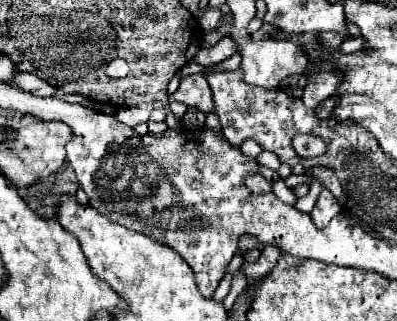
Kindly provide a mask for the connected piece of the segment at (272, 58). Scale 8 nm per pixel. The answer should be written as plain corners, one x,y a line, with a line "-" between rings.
234,19
234,29
230,31
230,35
242,49
242,67
246,71
248,83
256,83
260,87
278,87
280,81
288,75
302,73
302,69
308,67
308,53
292,41
250,41
248,31
244,29
244,19

